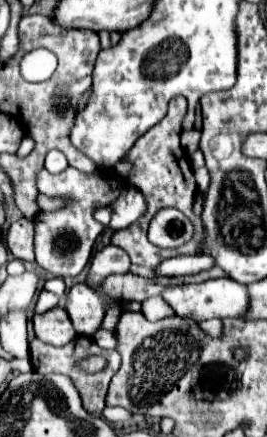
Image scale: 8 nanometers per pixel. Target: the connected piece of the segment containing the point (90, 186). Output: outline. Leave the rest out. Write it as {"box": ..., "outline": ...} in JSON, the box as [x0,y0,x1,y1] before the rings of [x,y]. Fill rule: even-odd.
{"box":[35,167,123,277],"outline":[[[67,167],[59,175],[41,171],[37,175],[37,187],[43,195],[69,197],[71,203],[53,213],[41,211],[35,217],[35,261],[53,277],[77,277],[85,269],[93,243],[103,231],[103,225],[93,219],[93,211],[97,205],[109,205],[111,201],[115,201],[123,185],[119,181],[109,181],[103,175],[87,175],[73,167]]]}

